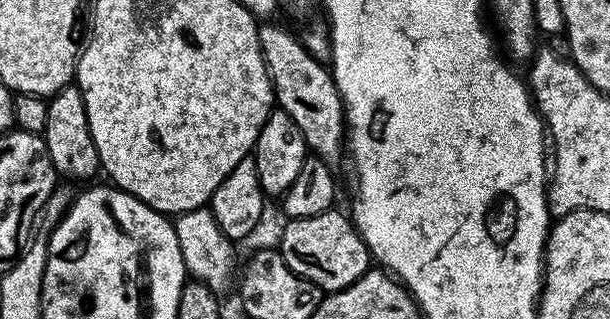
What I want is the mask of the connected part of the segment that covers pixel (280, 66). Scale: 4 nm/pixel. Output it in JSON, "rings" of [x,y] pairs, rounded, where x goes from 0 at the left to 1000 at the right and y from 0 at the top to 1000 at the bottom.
{"rings":[[[436,66],[425,82],[423,125],[443,232],[443,260],[449,270],[454,332],[472,354],[479,379],[485,379],[485,404],[492,404],[503,464],[513,483],[548,505],[559,473],[562,483],[564,426],[570,411],[567,351],[561,342],[561,307],[554,298],[548,238],[523,188],[502,163],[487,107],[474,110],[466,88],[443,69],[449,66]]]}

